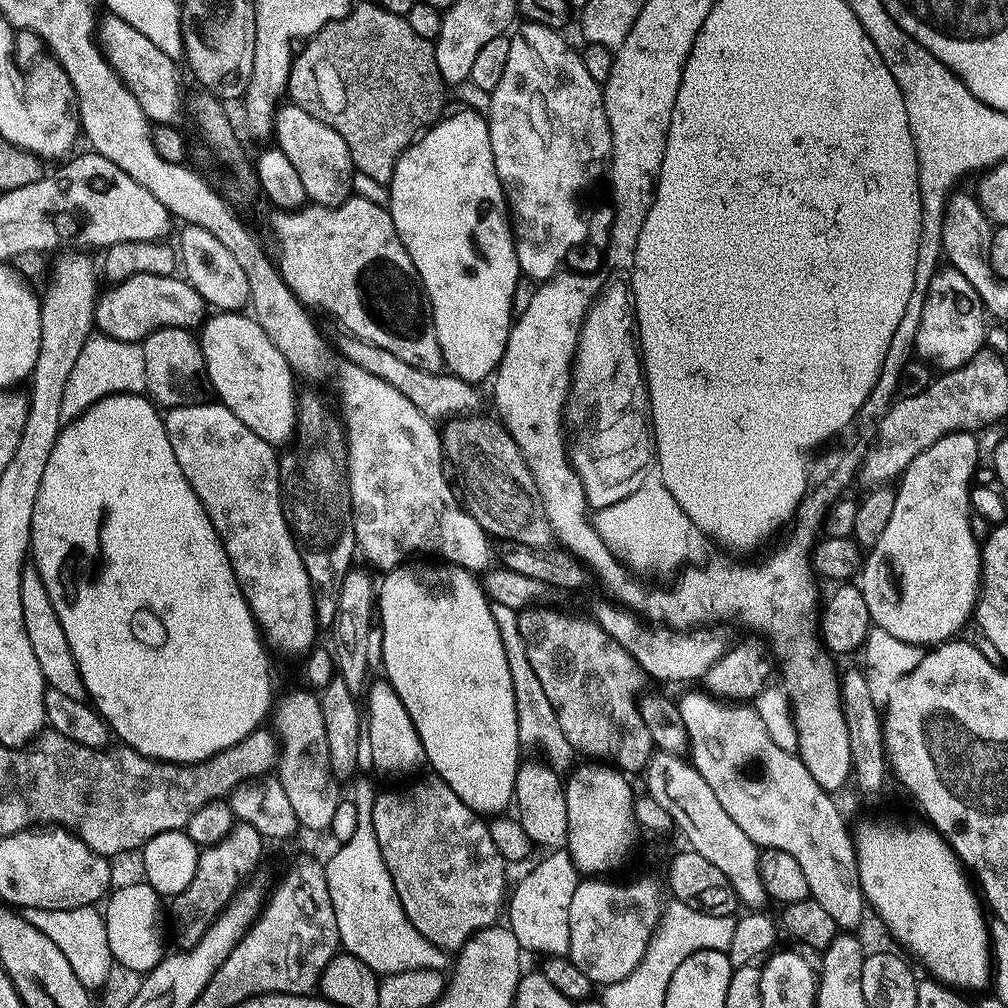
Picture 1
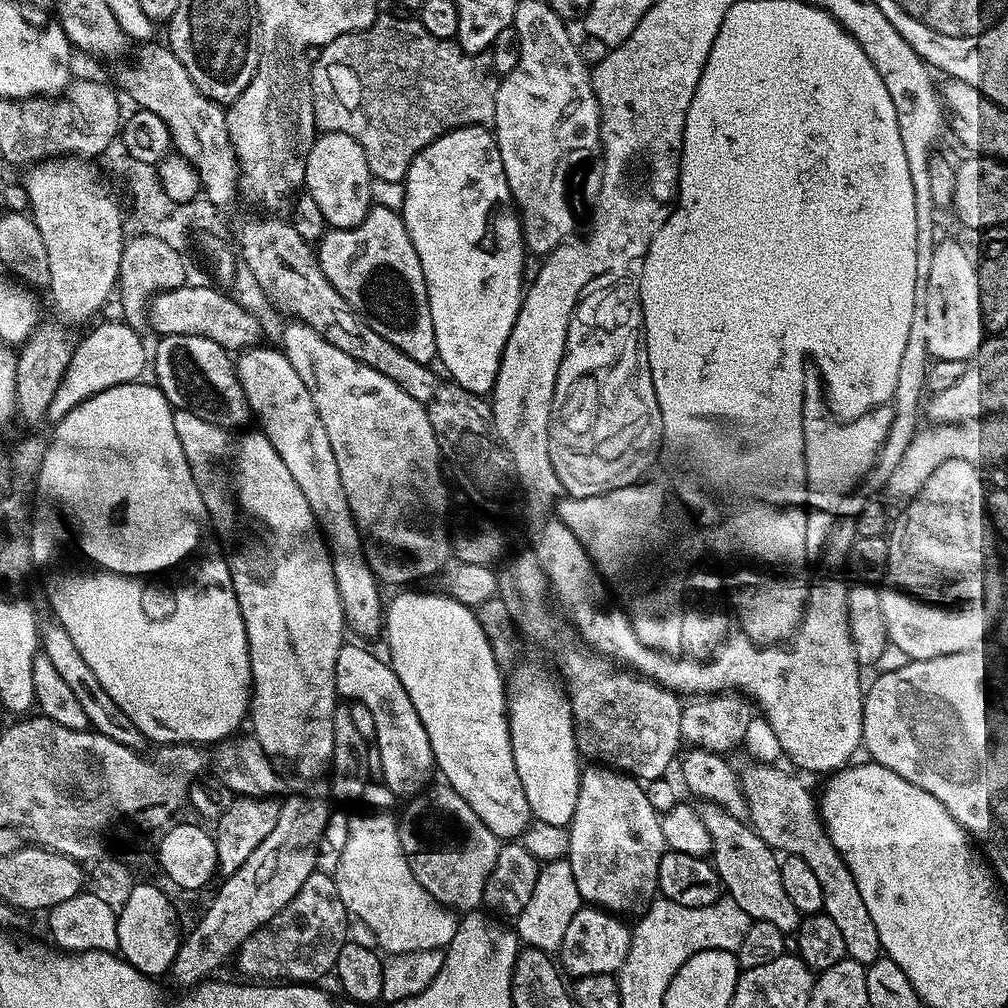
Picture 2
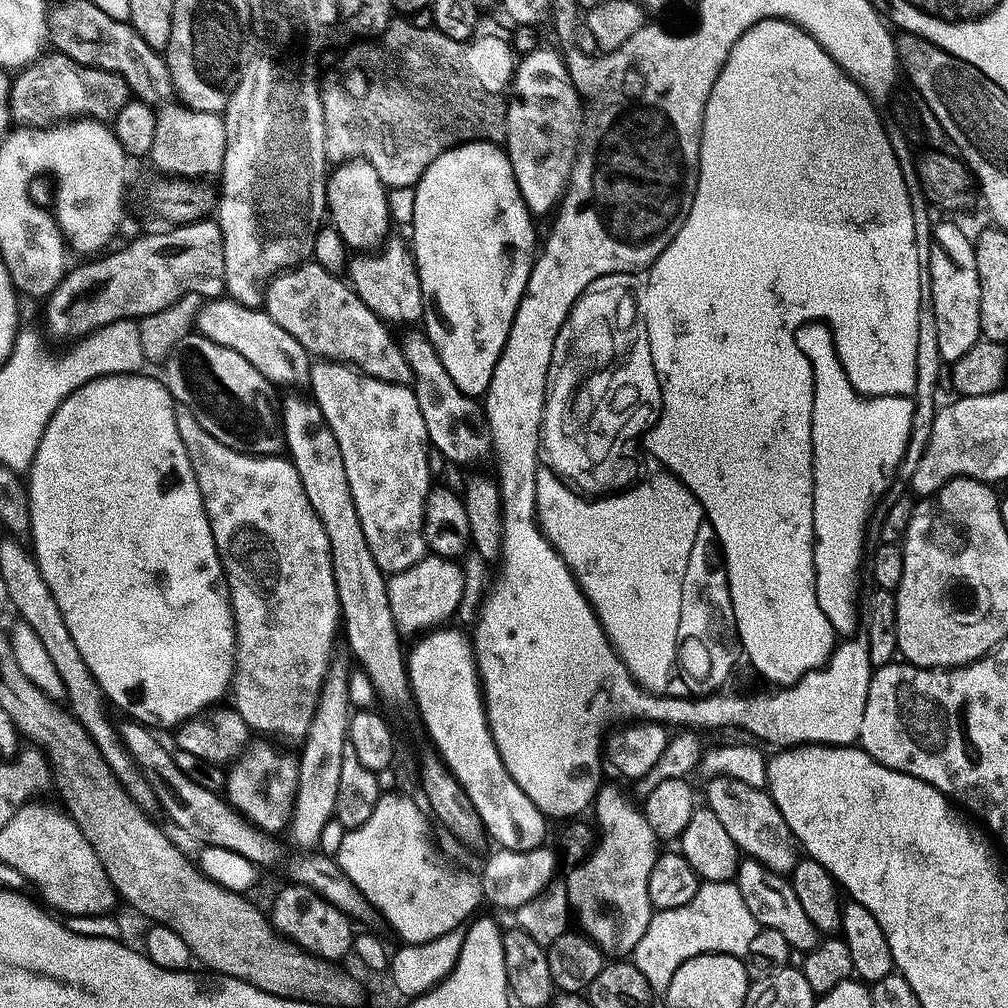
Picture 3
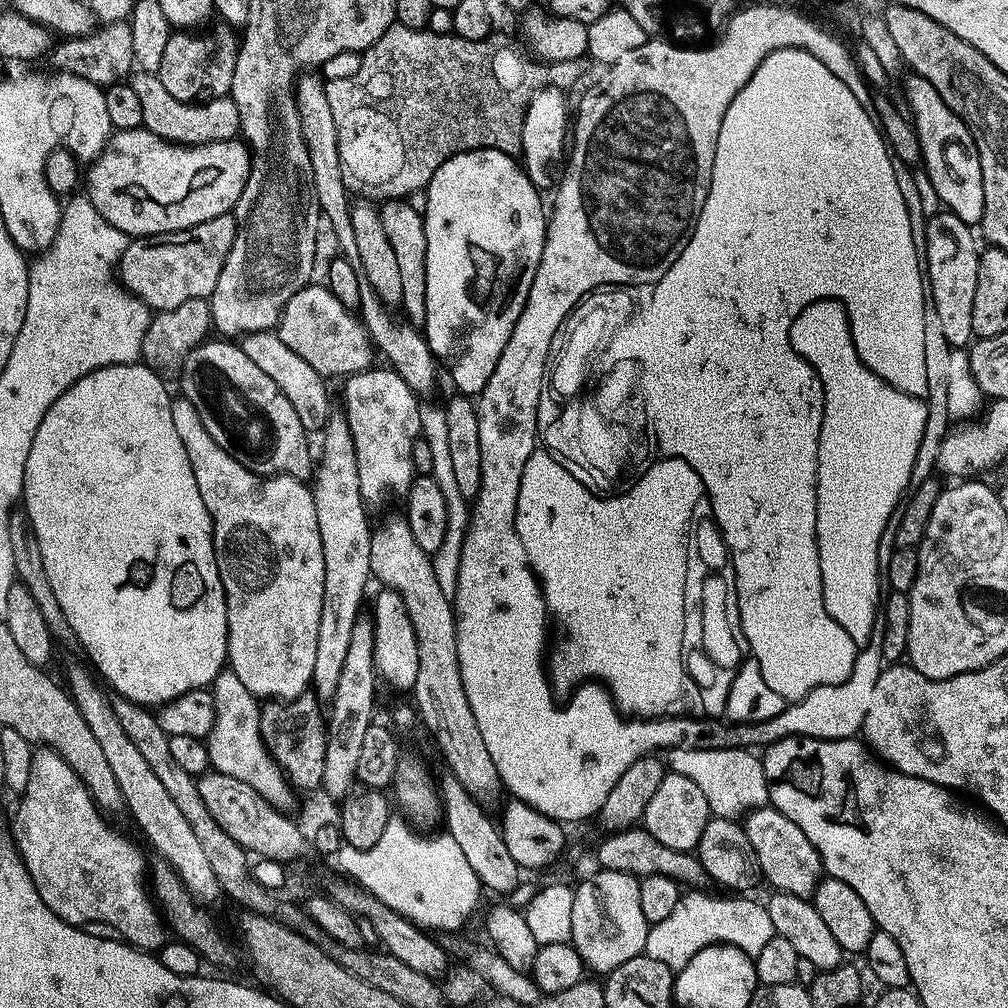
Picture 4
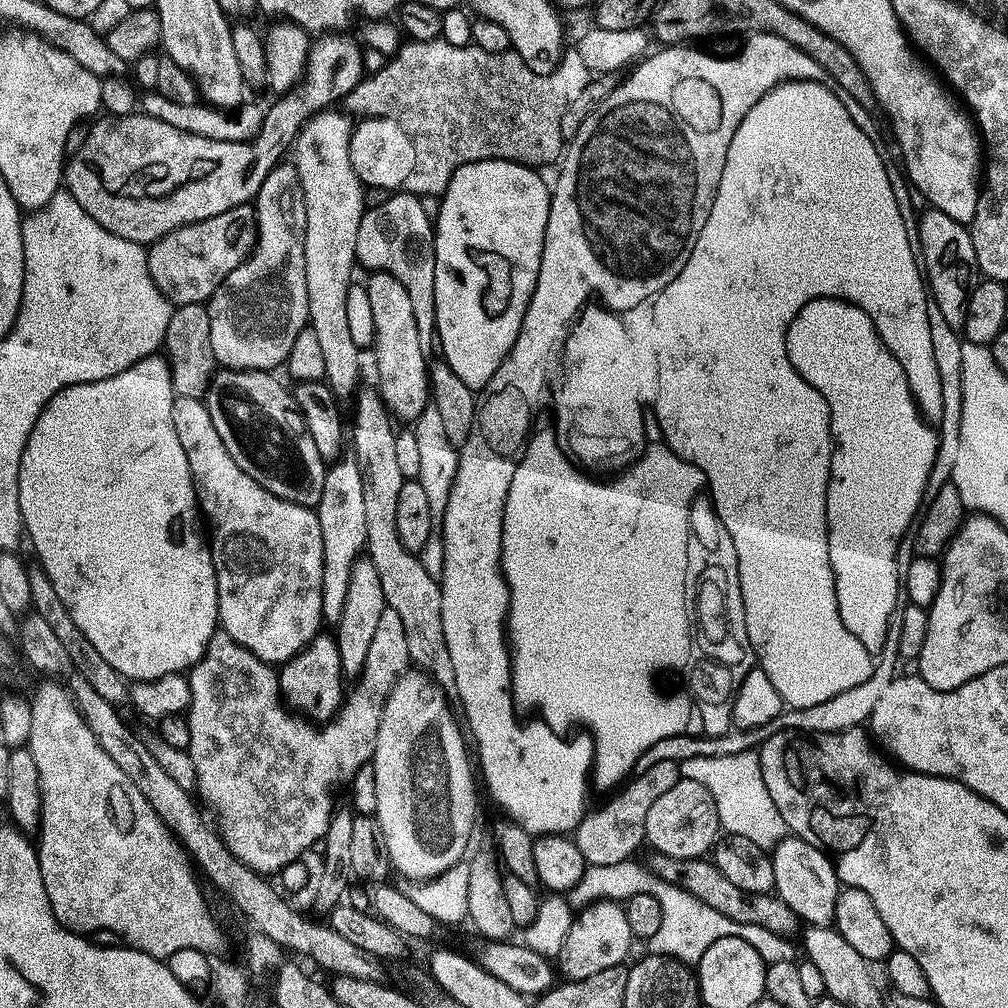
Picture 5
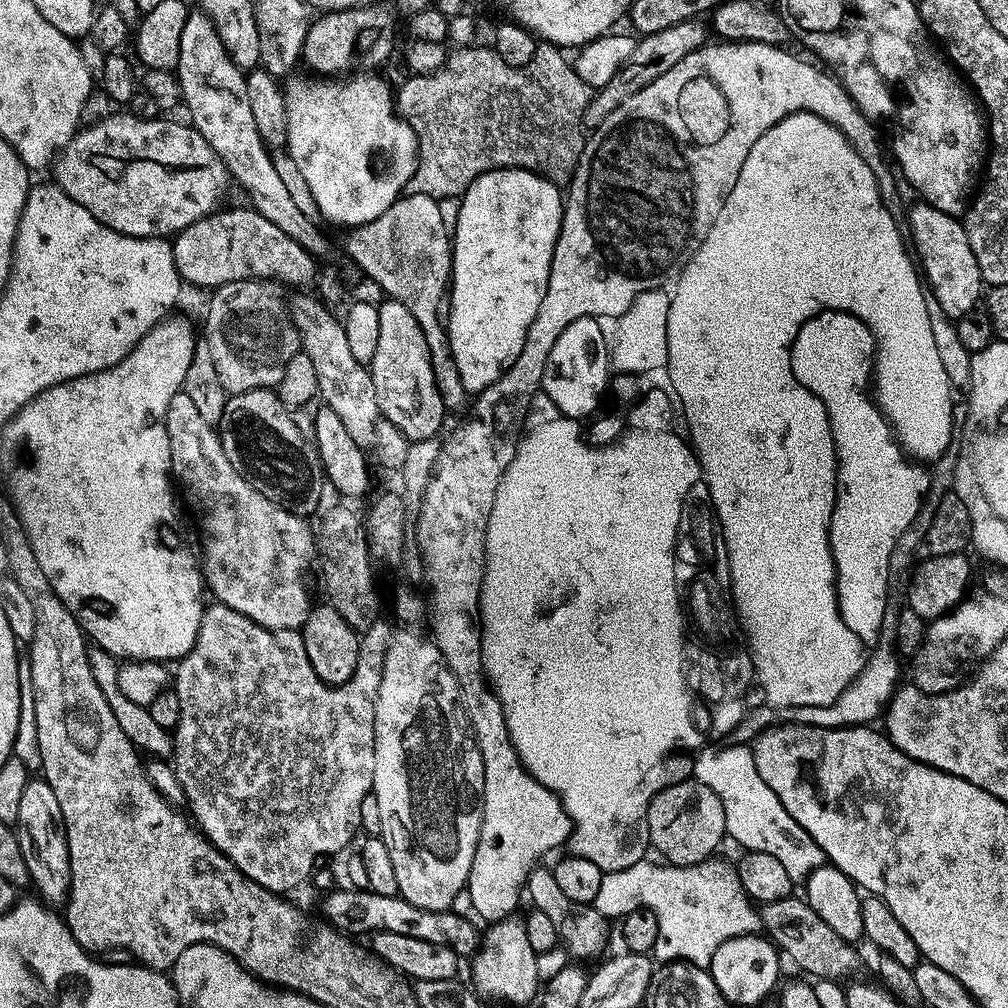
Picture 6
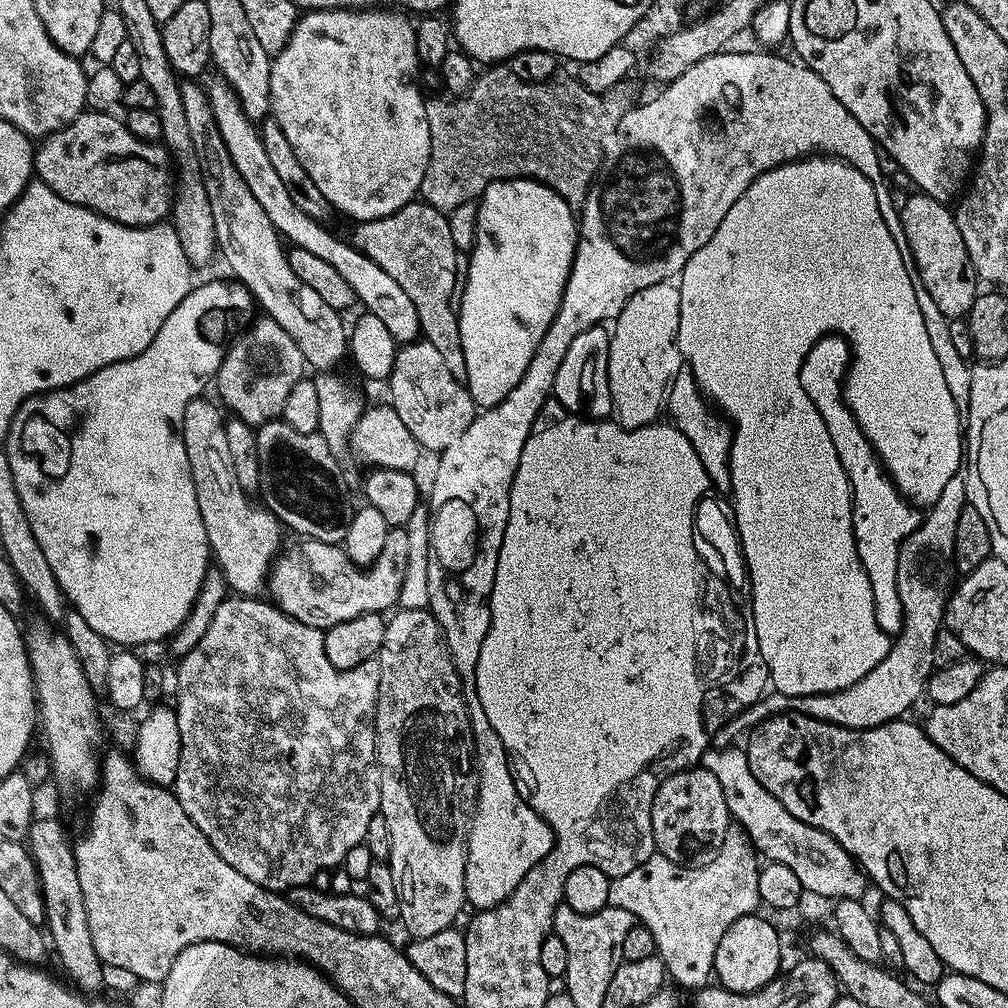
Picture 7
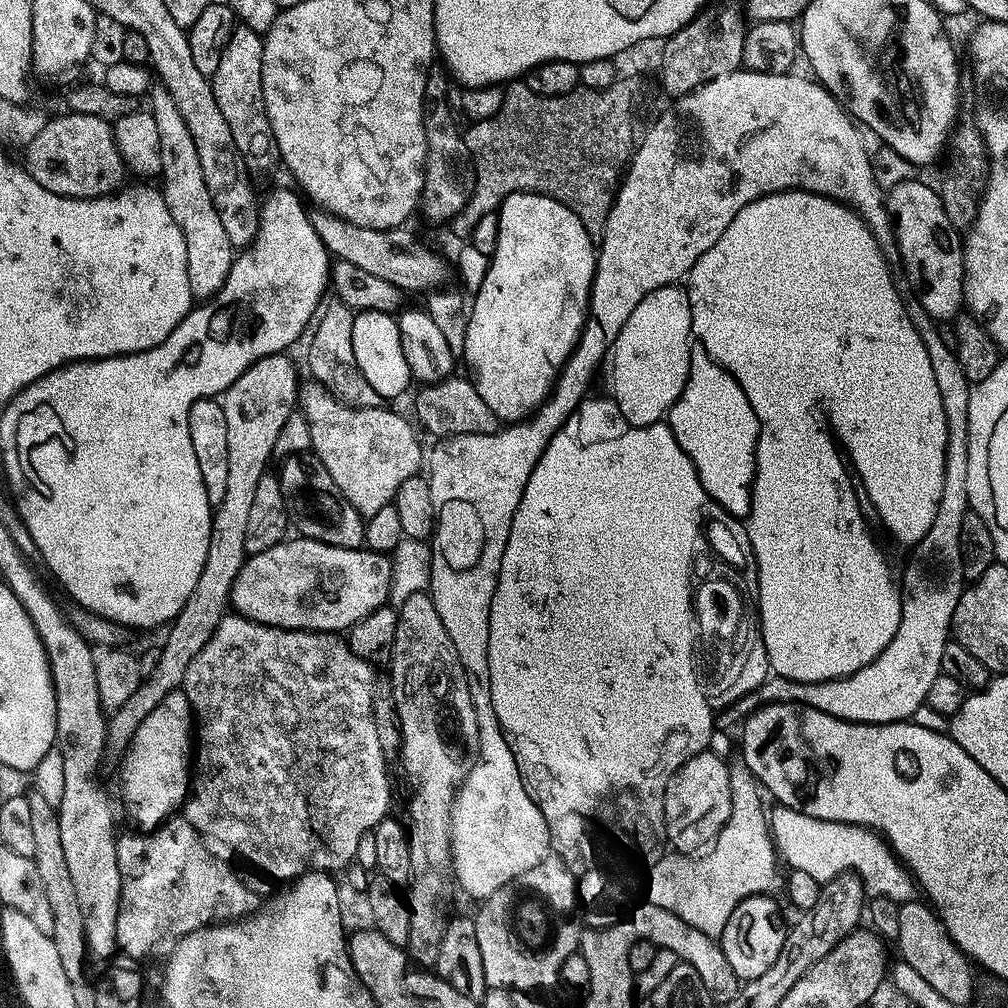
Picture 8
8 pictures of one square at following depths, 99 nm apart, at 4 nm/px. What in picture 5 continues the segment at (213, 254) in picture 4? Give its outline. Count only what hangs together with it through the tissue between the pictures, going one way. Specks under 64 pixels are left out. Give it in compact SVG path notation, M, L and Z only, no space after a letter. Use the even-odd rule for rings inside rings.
M243 204L218 218L174 230L148 248L148 265L160 293L173 305L207 305L212 296L245 264L256 248L256 210Z

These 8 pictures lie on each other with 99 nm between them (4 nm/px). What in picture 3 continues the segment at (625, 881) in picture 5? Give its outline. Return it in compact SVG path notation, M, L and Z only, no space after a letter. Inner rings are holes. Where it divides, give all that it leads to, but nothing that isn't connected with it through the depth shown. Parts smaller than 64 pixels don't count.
M704 882L698 890L698 898L694 898L690 906L653 915L650 930L646 930L646 938L642 938L636 947L634 963L638 970L642 970L653 993L664 994L667 993L670 982L674 982L674 974L678 974L680 967L694 958L713 954L747 957L750 942L754 942L761 930L736 883Z

